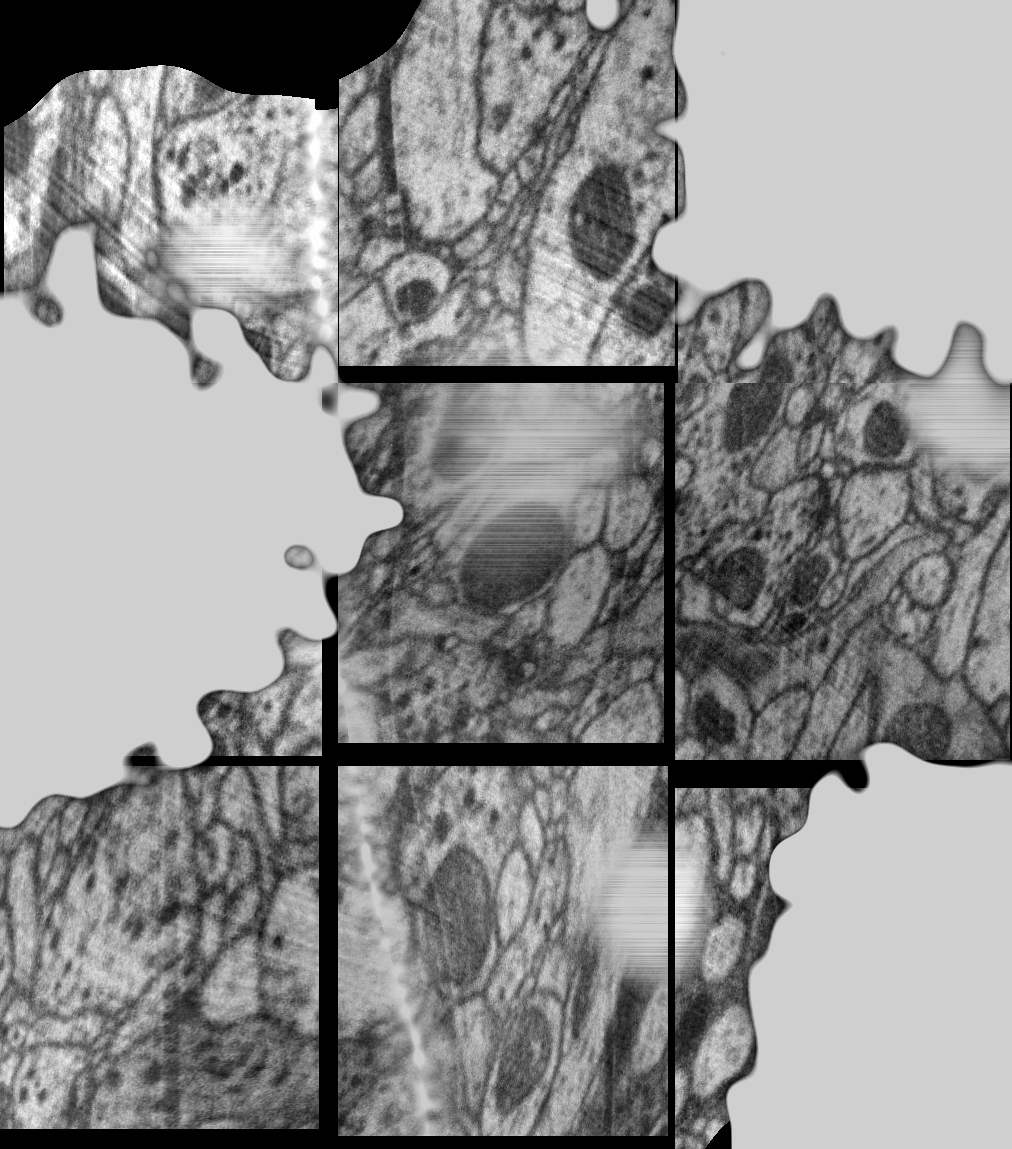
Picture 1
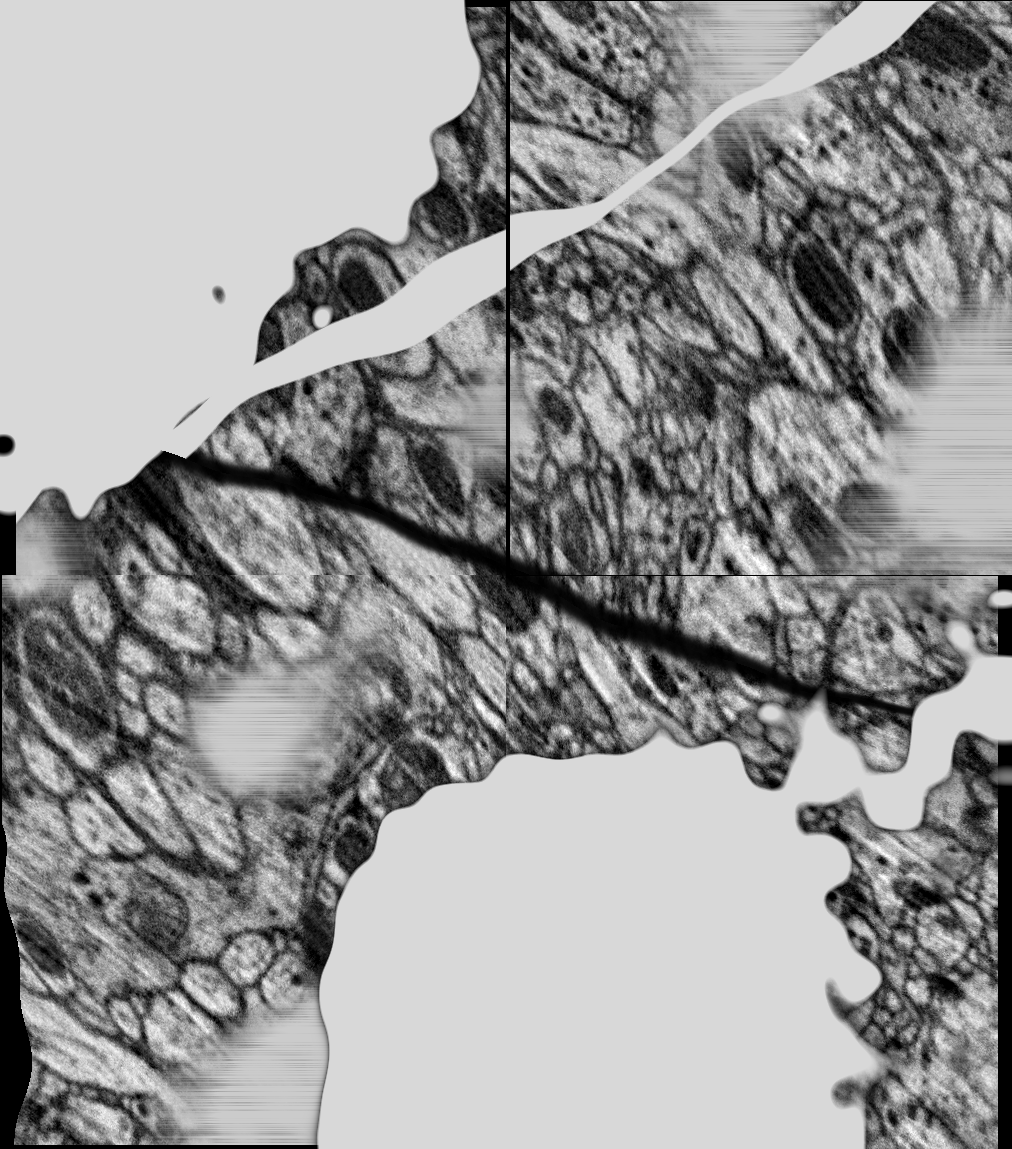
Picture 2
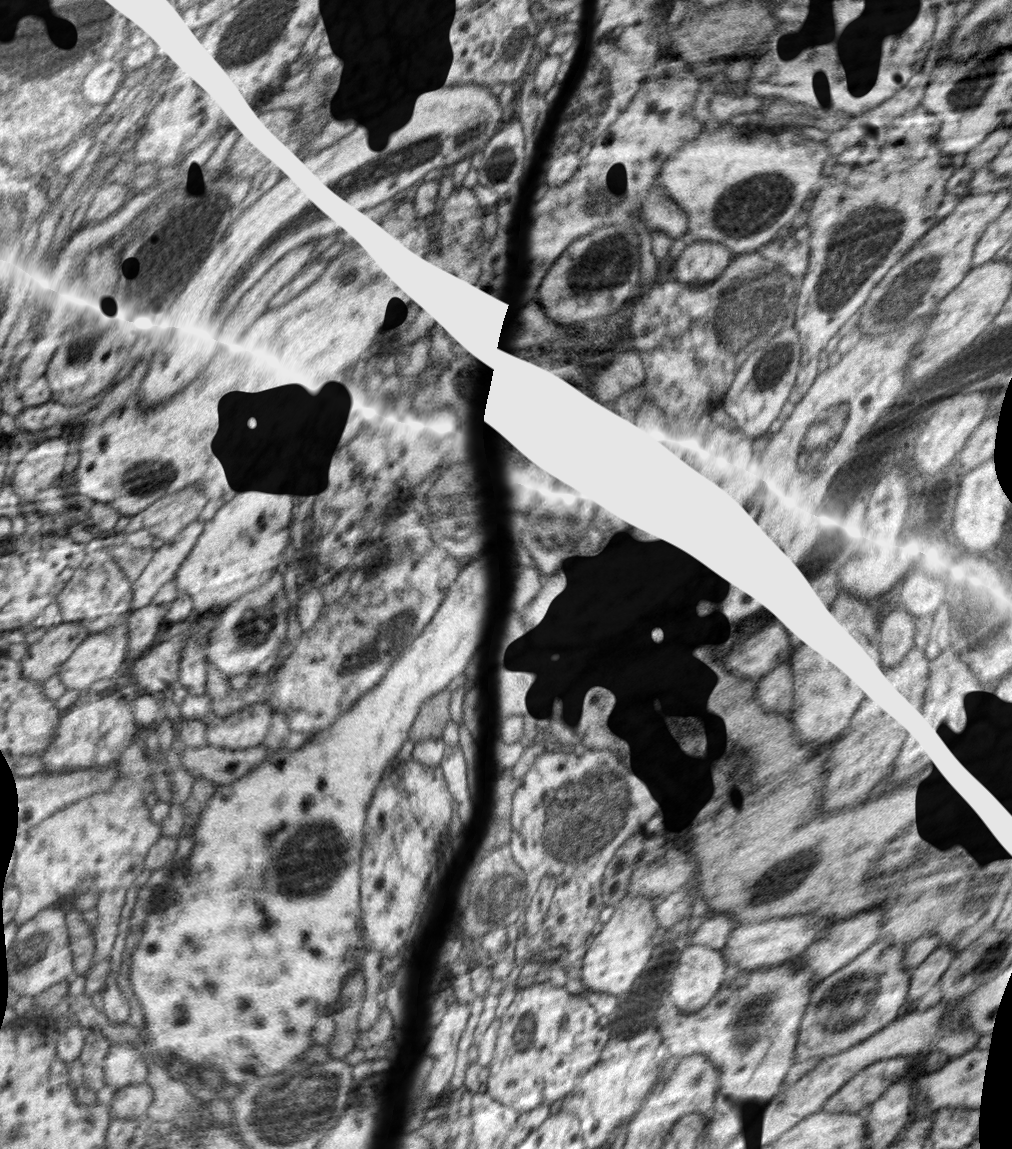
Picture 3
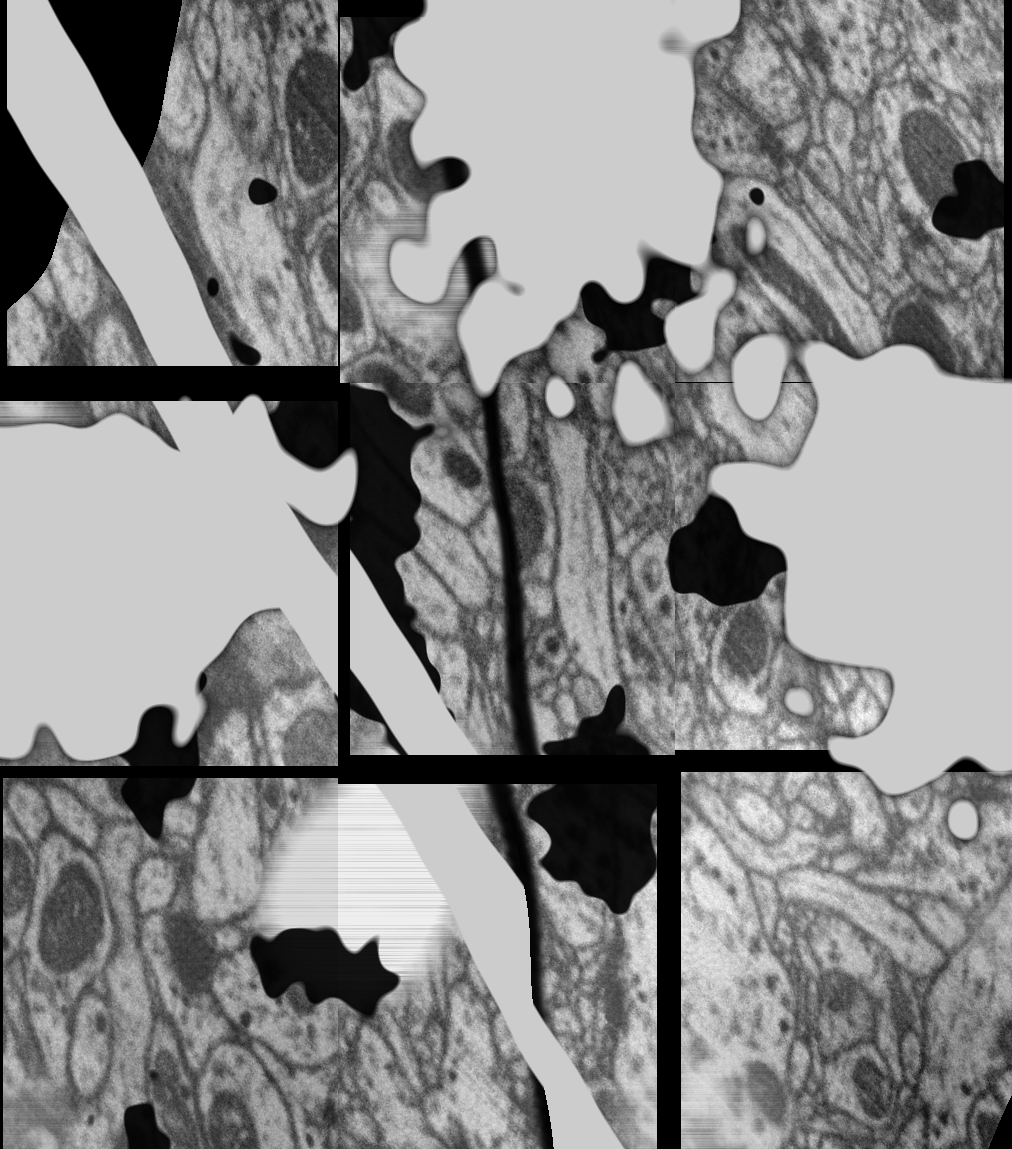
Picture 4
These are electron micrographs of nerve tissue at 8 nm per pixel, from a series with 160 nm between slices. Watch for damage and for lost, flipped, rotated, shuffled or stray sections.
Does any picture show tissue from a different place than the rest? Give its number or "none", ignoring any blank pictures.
none

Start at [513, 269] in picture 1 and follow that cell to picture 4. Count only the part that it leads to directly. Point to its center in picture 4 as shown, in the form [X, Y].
[755, 812]

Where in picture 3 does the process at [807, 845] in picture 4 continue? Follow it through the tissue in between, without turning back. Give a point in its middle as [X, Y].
[220, 765]

